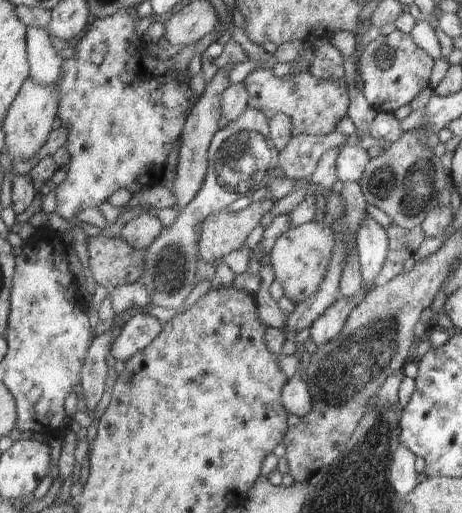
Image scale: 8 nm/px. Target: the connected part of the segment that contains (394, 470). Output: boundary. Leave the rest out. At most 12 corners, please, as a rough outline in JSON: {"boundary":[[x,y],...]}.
{"boundary":[[401,443],[389,465],[390,482],[405,497],[417,485],[416,455]]}

